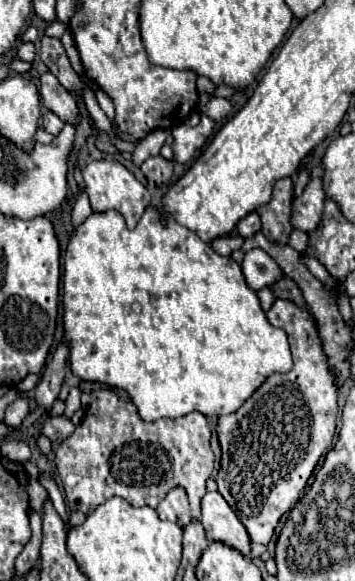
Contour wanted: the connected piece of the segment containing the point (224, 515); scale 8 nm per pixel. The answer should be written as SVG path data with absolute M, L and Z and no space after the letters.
M207 492L203 496L201 522L207 532L207 540L225 542L239 550L243 556L251 558L251 538L237 514L219 492Z

